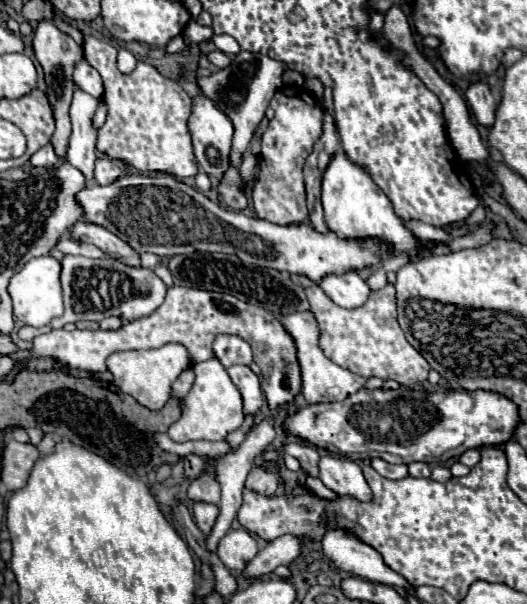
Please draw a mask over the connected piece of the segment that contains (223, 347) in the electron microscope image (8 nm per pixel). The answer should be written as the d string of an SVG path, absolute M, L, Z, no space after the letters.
M220 334L214 340L214 356L224 364L224 368L230 368L234 364L252 364L252 350L248 342L230 334Z

